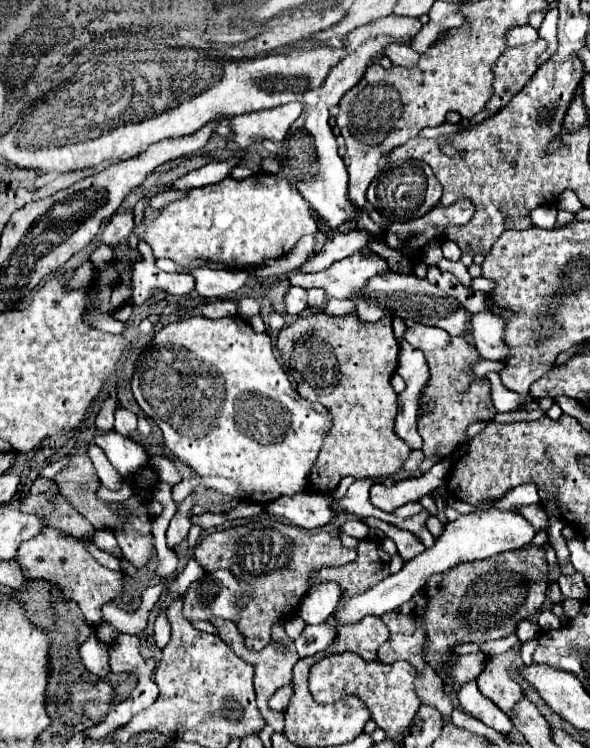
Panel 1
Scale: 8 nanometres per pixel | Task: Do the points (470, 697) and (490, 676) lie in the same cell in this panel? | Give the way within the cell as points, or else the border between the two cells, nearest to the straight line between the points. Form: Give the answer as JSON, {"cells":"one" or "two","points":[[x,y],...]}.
{"cells":"two","points":[[476,681],[479,691],[487,699],[495,703],[503,713],[509,715]]}

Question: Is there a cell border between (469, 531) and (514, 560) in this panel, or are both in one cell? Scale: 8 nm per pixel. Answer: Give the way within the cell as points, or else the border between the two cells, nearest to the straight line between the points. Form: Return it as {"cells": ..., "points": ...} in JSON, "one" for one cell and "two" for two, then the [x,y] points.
{"cells":"two","points":[[423,591],[426,580],[431,575],[447,572],[461,563],[488,559],[499,553],[519,550],[529,546]]}

